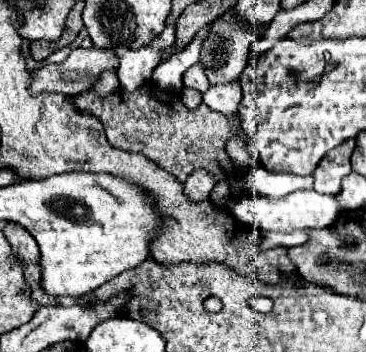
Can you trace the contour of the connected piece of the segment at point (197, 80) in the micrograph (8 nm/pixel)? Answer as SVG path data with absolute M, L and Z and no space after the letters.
M193 65L193 67L189 67L189 69L185 71L185 75L183 75L183 85L185 85L185 87L193 87L193 89L205 93L205 91L209 89L209 81L207 81L207 77L205 77L203 65Z

